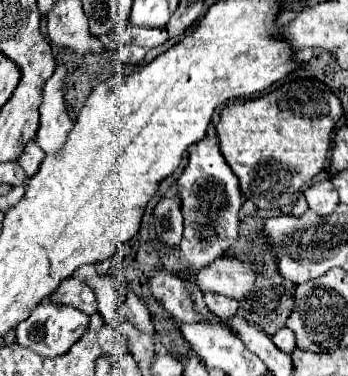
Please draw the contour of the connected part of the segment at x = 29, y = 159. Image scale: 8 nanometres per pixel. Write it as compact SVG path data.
M32 139L32 141L28 141L28 145L26 145L24 153L20 155L18 163L20 163L20 167L26 171L26 175L32 177L32 175L38 171L42 159L44 159L44 151L42 151L42 149L36 145L36 141Z

